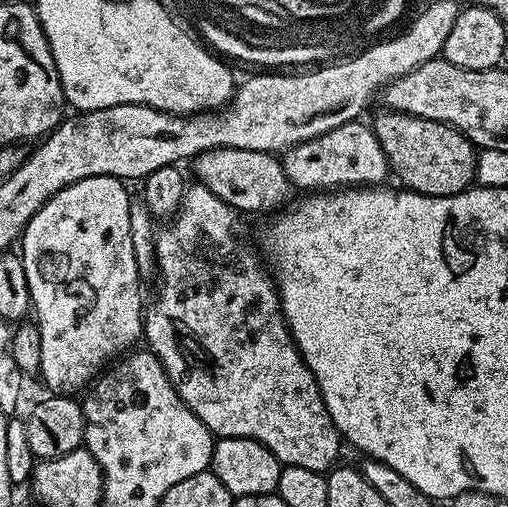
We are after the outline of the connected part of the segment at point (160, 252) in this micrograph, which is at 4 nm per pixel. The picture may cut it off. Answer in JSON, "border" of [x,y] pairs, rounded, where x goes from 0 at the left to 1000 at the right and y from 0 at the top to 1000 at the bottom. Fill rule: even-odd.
{"border":[[[398,361],[366,367],[354,408],[327,438],[335,440],[305,464],[305,542],[317,560],[309,592],[281,613],[283,675],[293,675],[291,690],[313,704],[356,789],[421,860],[500,866],[563,921],[589,917],[589,925],[646,931],[665,911],[675,862],[659,846],[628,759],[581,680],[553,615],[545,560],[510,495],[490,481],[474,432],[476,418],[423,389]]]}

